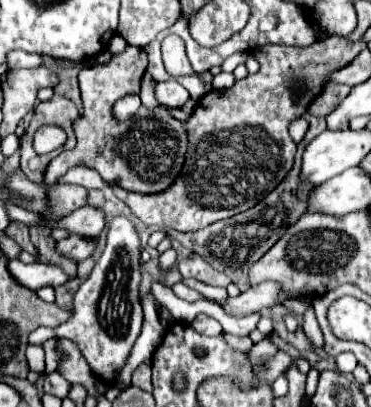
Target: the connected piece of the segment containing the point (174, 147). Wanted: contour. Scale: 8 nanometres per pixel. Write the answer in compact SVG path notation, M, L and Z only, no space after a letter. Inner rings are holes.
M127 46L123 54L111 56L109 62L87 66L79 72L79 88L85 106L85 118L80 116L73 123L77 146L73 150L61 152L57 160L51 160L47 164L43 172L45 184L55 184L57 178L63 176L71 166L83 164L87 168L97 170L107 184L117 184L131 192L153 194L171 186L185 160L187 136L183 124L175 120L165 108L151 112L145 106L141 106L137 118L131 118L123 124L119 124L111 114L111 106L121 96L139 92L145 68L147 68L145 50ZM121 142L123 142L123 156L121 156Z

